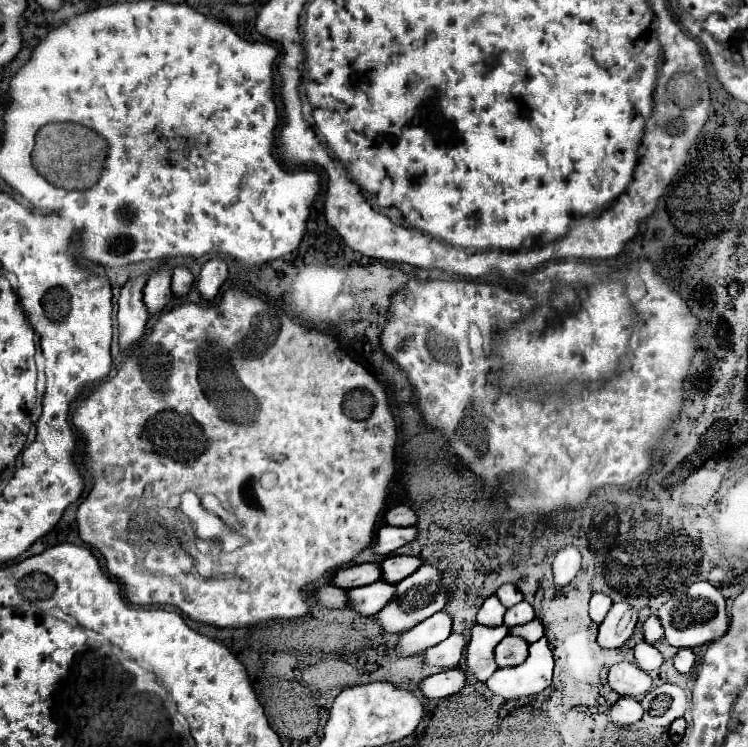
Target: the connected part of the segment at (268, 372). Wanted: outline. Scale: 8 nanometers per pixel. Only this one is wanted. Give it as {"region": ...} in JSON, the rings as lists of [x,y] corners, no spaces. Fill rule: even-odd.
{"region":[[[232,288],[224,292],[218,304],[176,302],[170,310],[160,312],[156,324],[152,326],[152,332],[144,334],[132,346],[126,360],[118,368],[116,378],[104,380],[98,388],[94,388],[88,394],[88,398],[84,398],[78,404],[72,424],[84,440],[84,468],[92,478],[92,488],[76,512],[78,534],[86,544],[90,544],[90,547],[82,548],[88,548],[92,554],[92,548],[96,549],[104,556],[106,564],[100,564],[100,570],[104,572],[104,576],[108,576],[108,580],[120,582],[116,584],[120,588],[122,600],[128,606],[157,608],[158,606],[150,604],[170,604],[178,606],[192,620],[216,628],[250,628],[266,624],[270,620],[296,620],[306,616],[310,612],[312,598],[308,590],[314,584],[322,582],[322,576],[328,576],[330,572],[334,574],[336,570],[348,566],[364,548],[372,544],[374,526],[386,510],[390,486],[396,476],[394,454],[398,426],[392,414],[386,386],[378,382],[378,378],[372,372],[368,372],[358,360],[354,360],[346,350],[342,350],[334,336],[318,332],[314,328],[306,328],[298,324],[294,318],[286,316],[280,308],[276,308],[276,304],[252,296],[244,290]],[[223,521],[238,521],[242,524],[240,536],[244,538],[244,544],[234,552],[224,553],[220,548],[215,548],[207,554],[200,554],[196,550],[196,538],[192,532],[193,522],[203,522],[203,526],[224,526]],[[174,536],[182,542],[182,546],[186,542],[190,554],[184,548],[180,548],[178,540],[174,544]]]}

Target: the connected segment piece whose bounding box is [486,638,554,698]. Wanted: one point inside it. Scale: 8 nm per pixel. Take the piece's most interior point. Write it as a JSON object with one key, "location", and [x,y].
{"location":[535,674]}

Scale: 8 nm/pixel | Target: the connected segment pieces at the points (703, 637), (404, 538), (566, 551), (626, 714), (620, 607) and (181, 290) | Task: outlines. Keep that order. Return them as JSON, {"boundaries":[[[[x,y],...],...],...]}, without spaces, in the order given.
{"boundaries":[[[[696,582],[686,588],[684,594],[672,596],[660,610],[658,616],[664,626],[664,642],[676,648],[694,648],[702,644],[710,644],[724,636],[730,626],[730,618],[726,614],[724,596],[718,588],[708,582]]],[[[382,526],[378,530],[378,534],[376,534],[374,552],[378,552],[378,554],[392,554],[400,546],[406,546],[408,542],[416,540],[416,536],[418,536],[418,528],[416,526],[406,526],[406,528]]],[[[564,546],[554,558],[554,582],[558,586],[568,586],[572,578],[580,572],[580,552],[574,546]]],[[[624,696],[620,698],[612,708],[610,708],[610,716],[616,724],[620,726],[630,726],[630,724],[636,724],[638,720],[642,720],[644,716],[644,708],[642,704],[632,698],[632,696]]],[[[624,602],[614,604],[604,622],[600,624],[598,644],[604,648],[620,648],[632,636],[636,620],[636,608]]],[[[186,266],[174,268],[174,276],[172,276],[172,292],[174,292],[174,296],[186,296],[192,282],[194,282],[194,274],[190,272],[190,268],[186,268]]]]}

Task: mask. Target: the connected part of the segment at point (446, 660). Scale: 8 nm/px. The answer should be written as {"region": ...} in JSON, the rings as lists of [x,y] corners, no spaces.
{"region":[[[452,632],[444,642],[428,648],[424,652],[424,658],[428,664],[432,664],[434,668],[442,668],[442,670],[448,670],[448,668],[454,668],[458,666],[462,654],[464,654],[464,648],[466,648],[468,640],[464,634],[456,634]]]}

